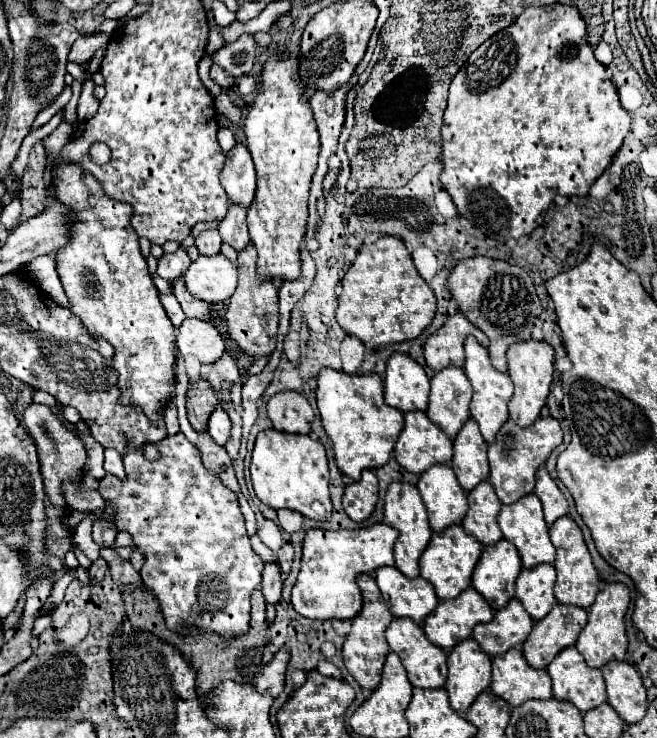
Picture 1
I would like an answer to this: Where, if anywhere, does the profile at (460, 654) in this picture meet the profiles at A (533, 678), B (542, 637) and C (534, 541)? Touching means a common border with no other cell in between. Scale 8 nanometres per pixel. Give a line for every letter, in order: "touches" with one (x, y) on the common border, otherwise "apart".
A: touches (491, 672)
B: apart
C: apart

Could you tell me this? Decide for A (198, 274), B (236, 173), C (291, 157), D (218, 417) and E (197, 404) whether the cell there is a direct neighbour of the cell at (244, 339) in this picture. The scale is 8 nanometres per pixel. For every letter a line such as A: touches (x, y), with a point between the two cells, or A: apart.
A: touches (236, 285)
B: apart
C: touches (255, 267)
D: apart
E: apart

